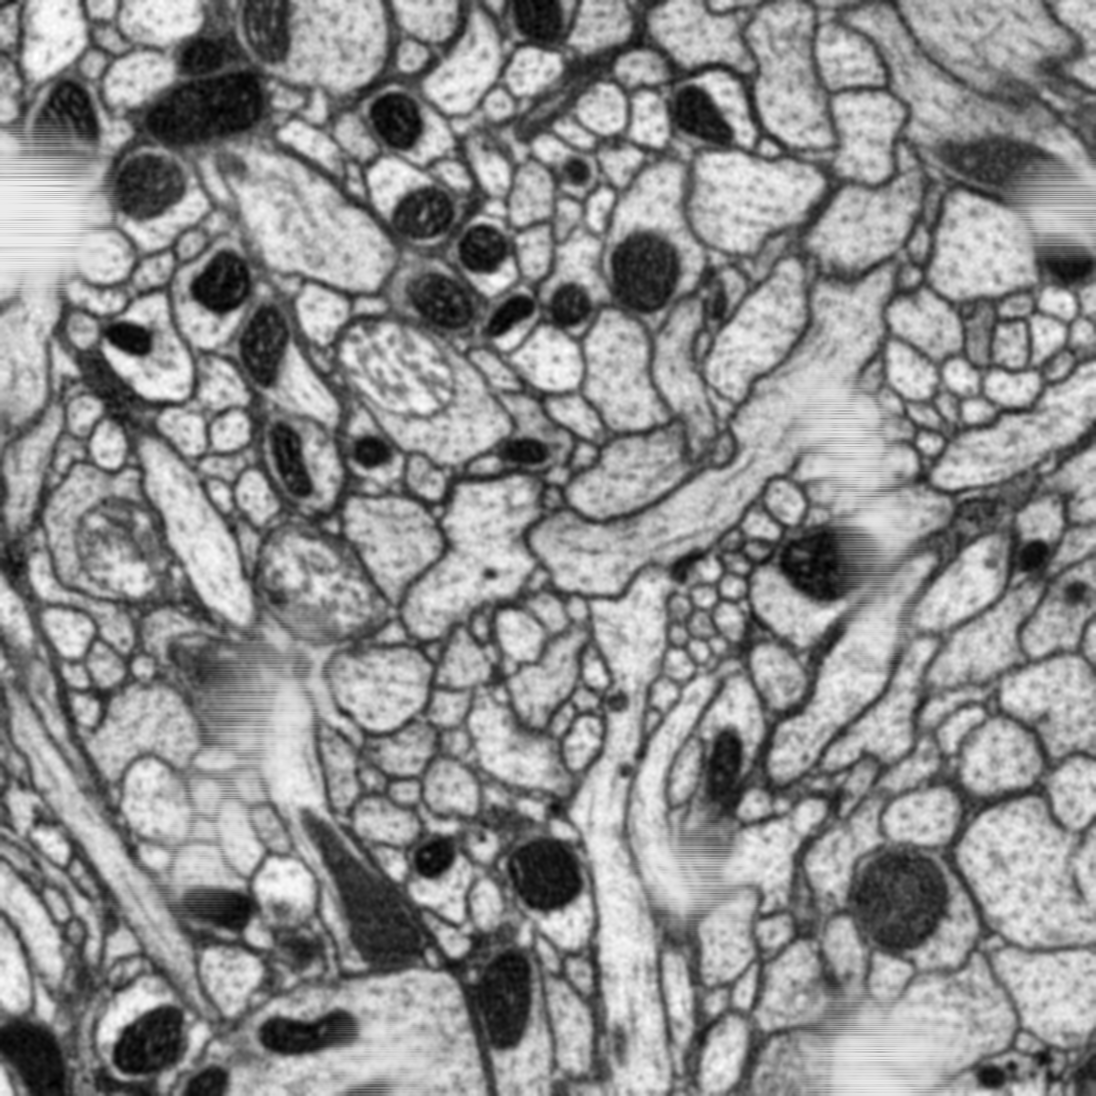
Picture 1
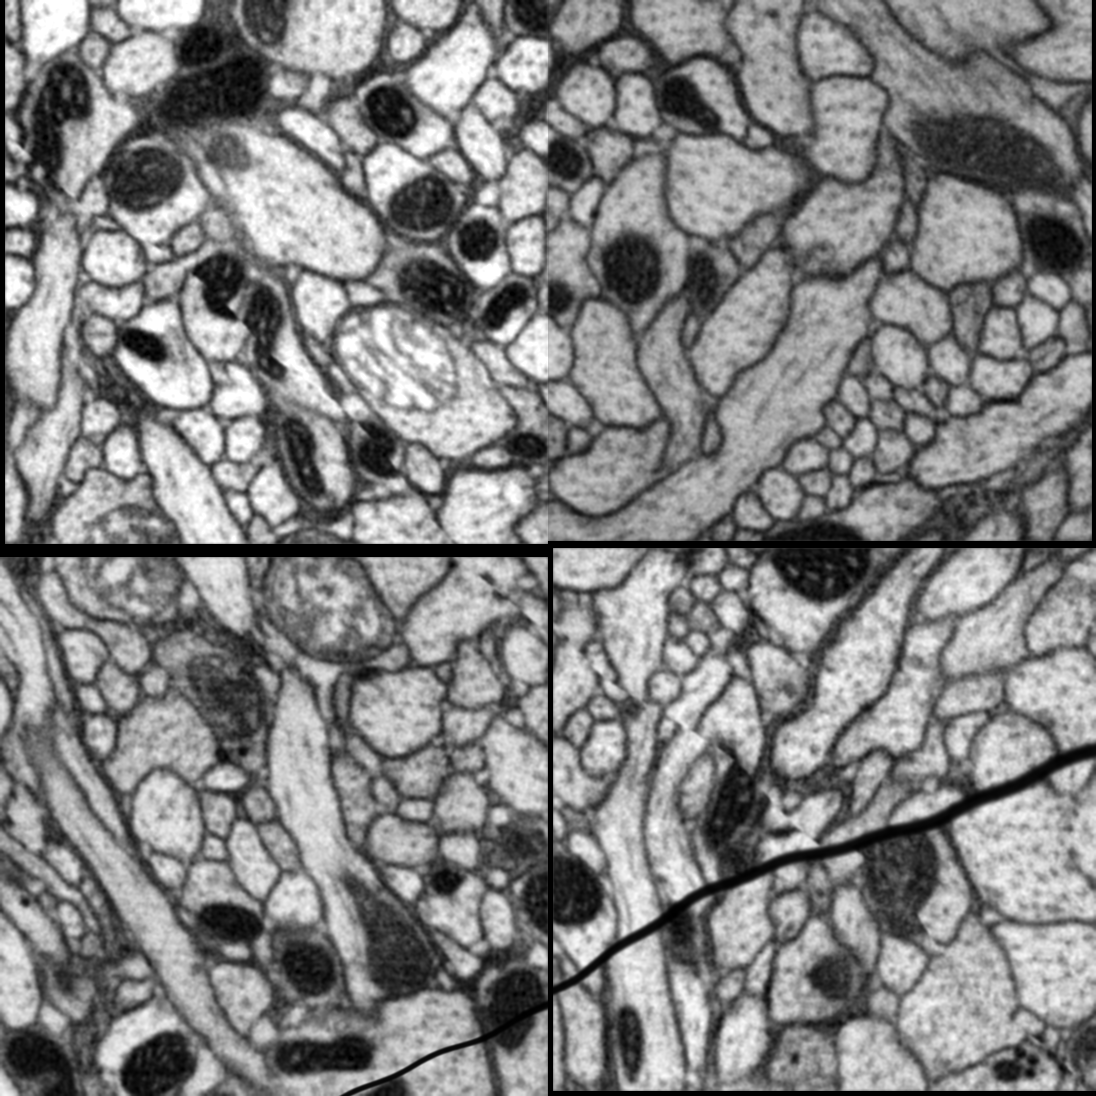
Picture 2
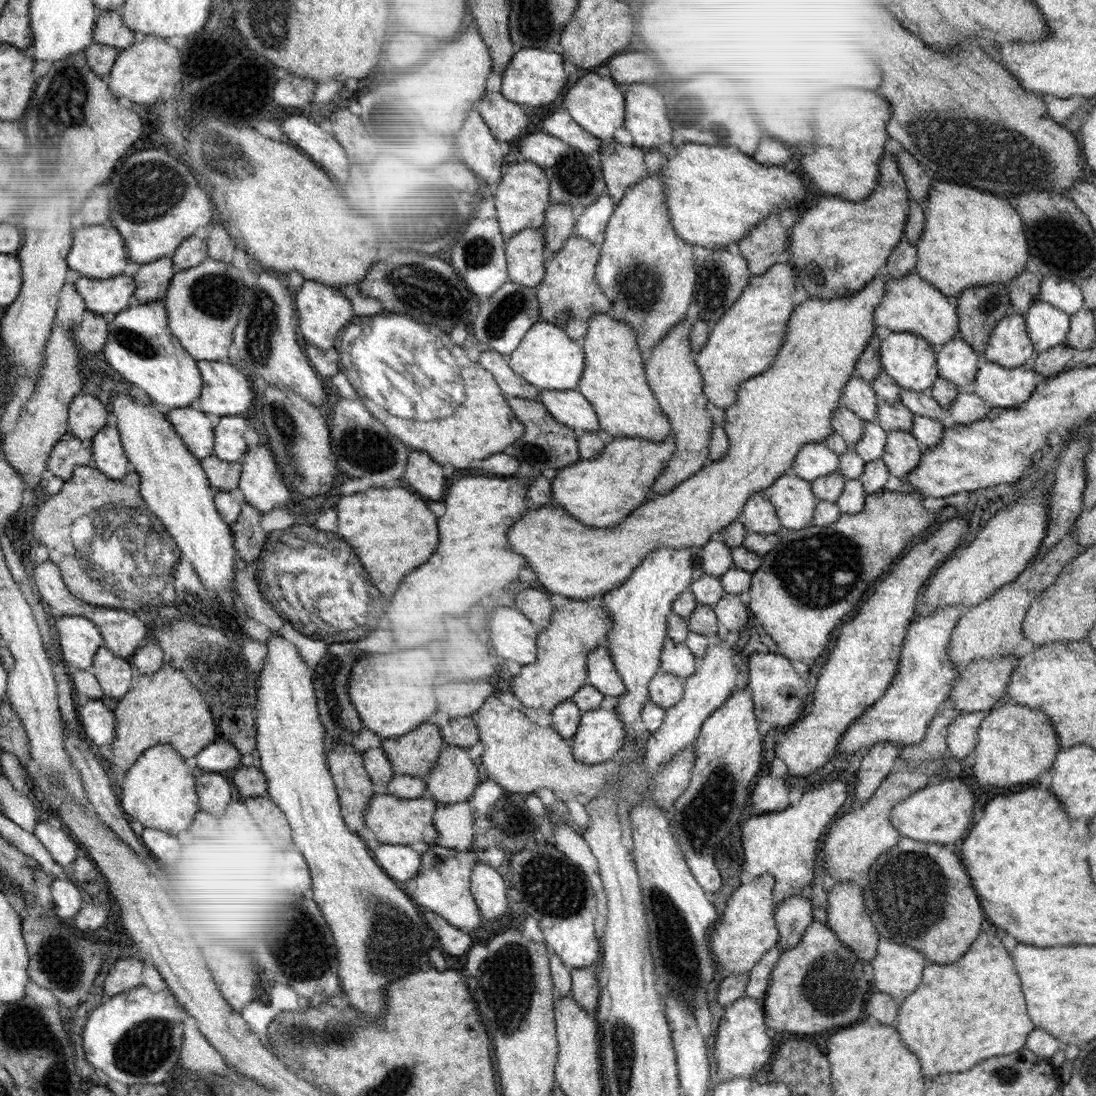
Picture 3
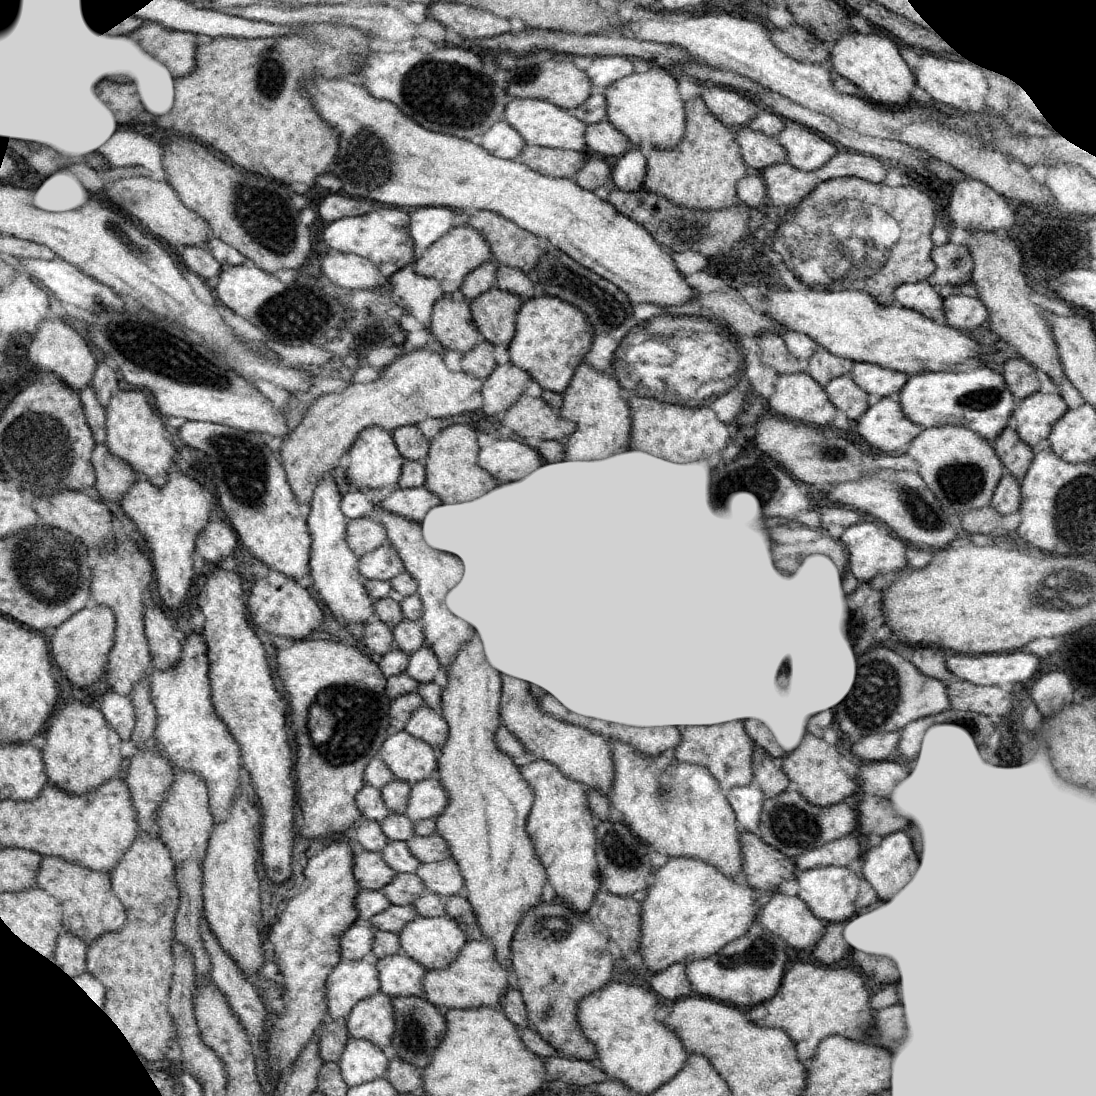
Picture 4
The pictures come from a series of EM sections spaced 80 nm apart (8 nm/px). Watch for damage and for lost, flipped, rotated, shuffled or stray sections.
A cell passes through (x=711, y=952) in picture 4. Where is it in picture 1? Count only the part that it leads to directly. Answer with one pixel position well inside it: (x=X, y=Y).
(x=736, y=200)

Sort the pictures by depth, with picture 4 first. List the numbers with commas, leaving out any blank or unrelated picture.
4, 3, 2, 1

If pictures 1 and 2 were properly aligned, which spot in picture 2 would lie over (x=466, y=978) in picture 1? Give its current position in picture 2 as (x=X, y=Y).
(x=476, y=1000)

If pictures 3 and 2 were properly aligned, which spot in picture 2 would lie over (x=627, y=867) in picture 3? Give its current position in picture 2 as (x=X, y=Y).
(x=644, y=880)

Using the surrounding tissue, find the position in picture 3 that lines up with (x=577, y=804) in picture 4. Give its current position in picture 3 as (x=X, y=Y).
(x=710, y=348)

